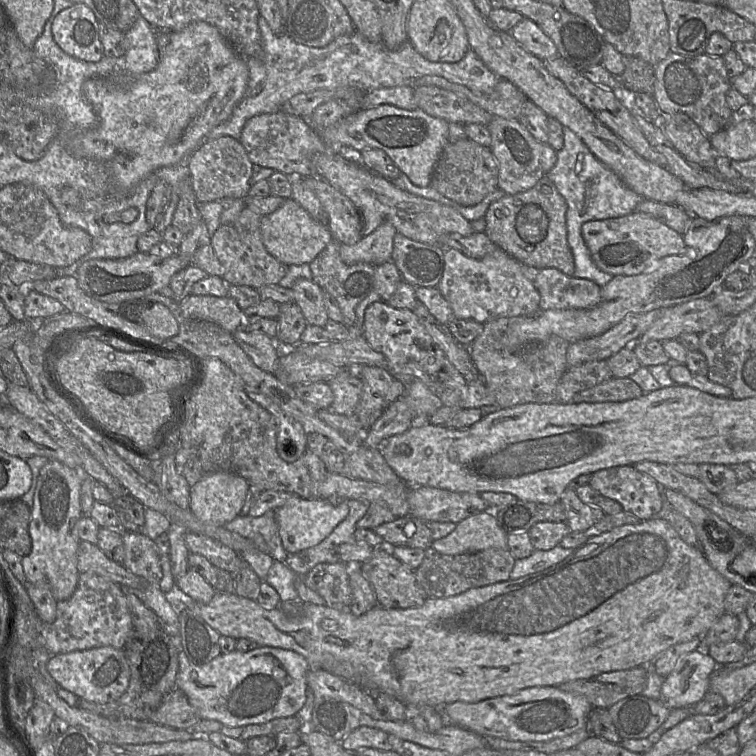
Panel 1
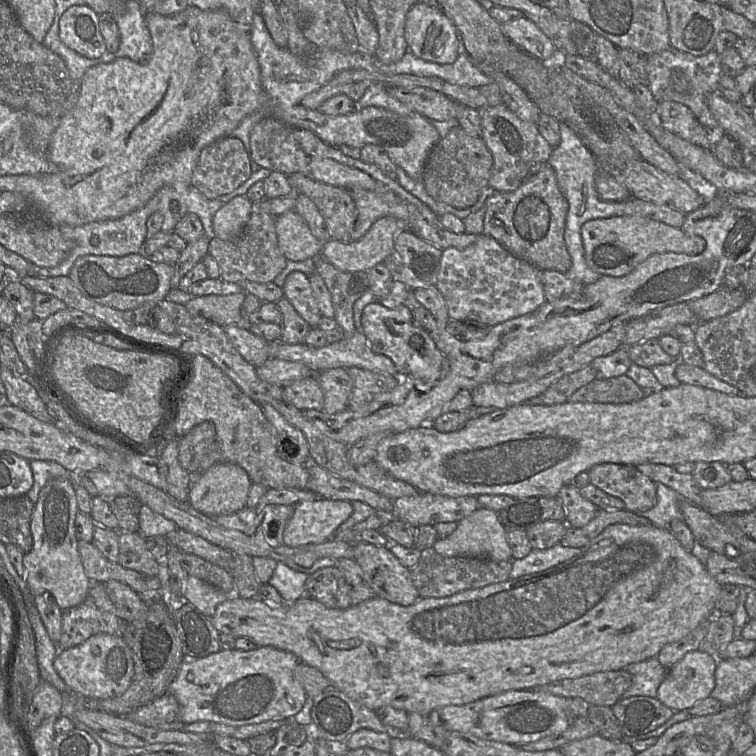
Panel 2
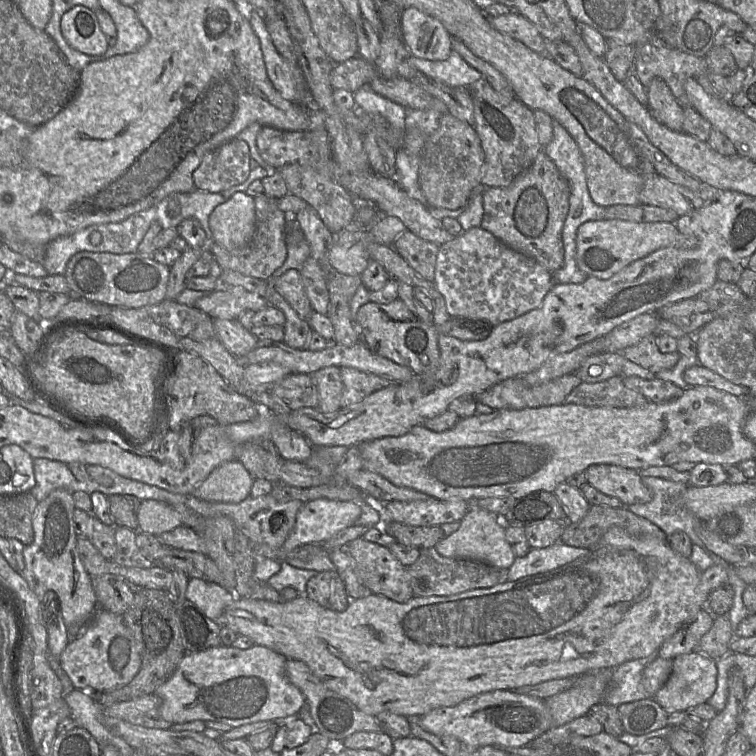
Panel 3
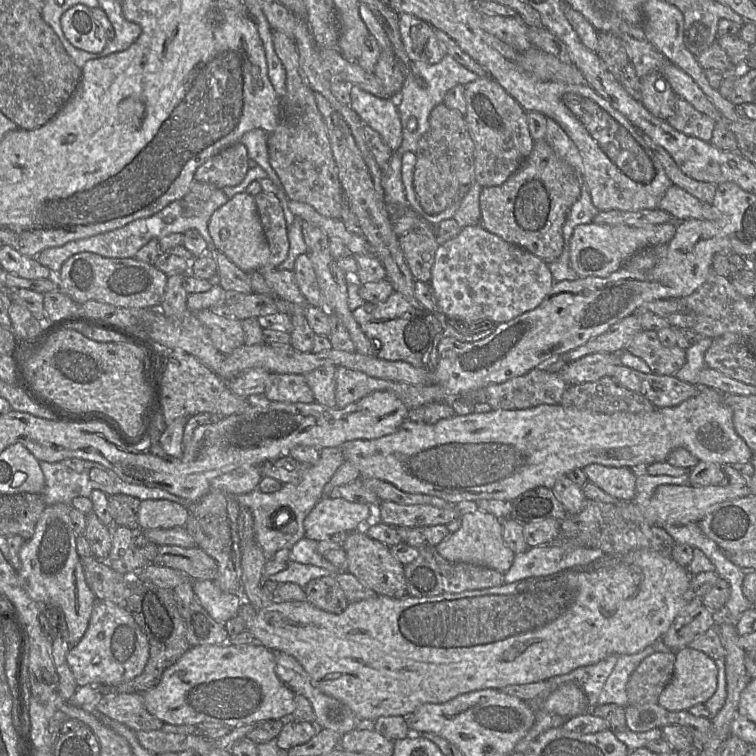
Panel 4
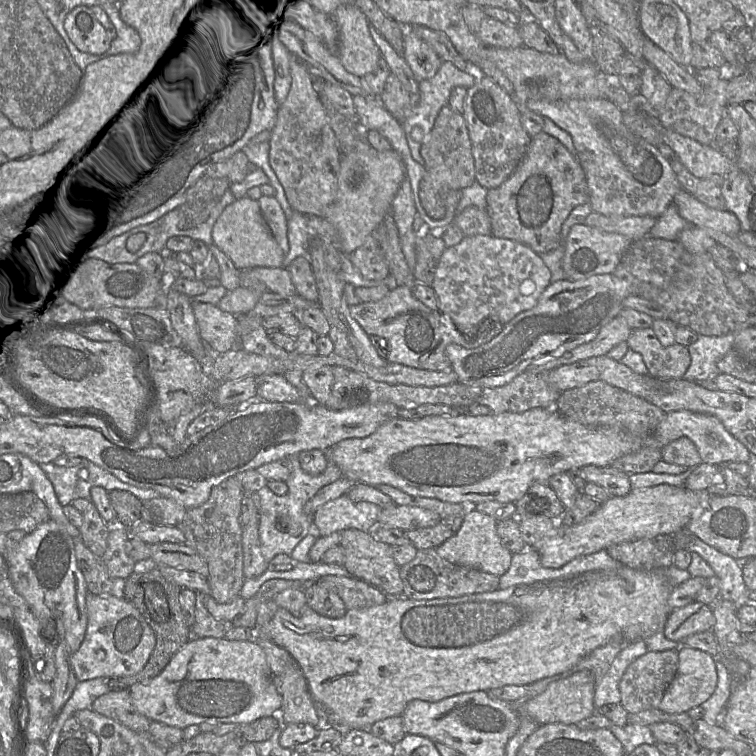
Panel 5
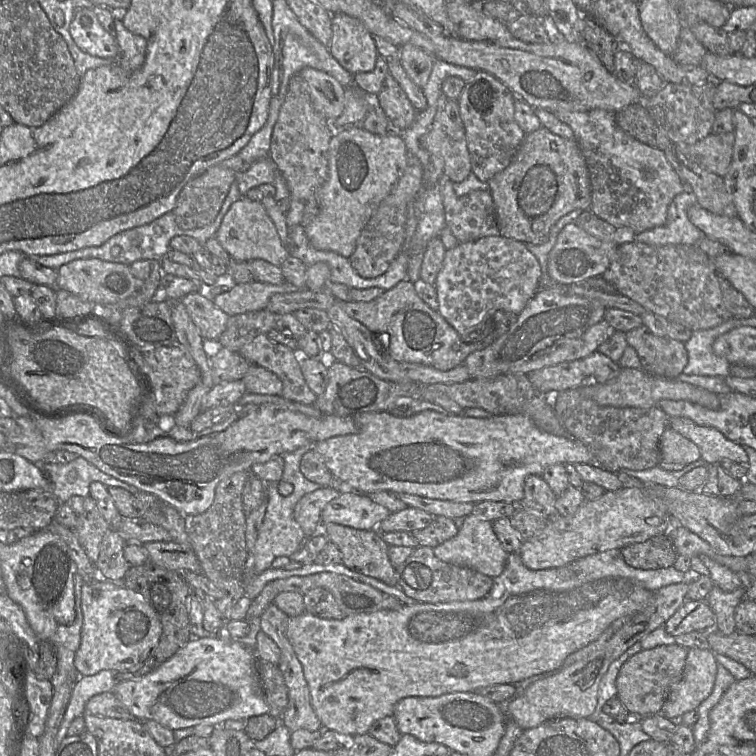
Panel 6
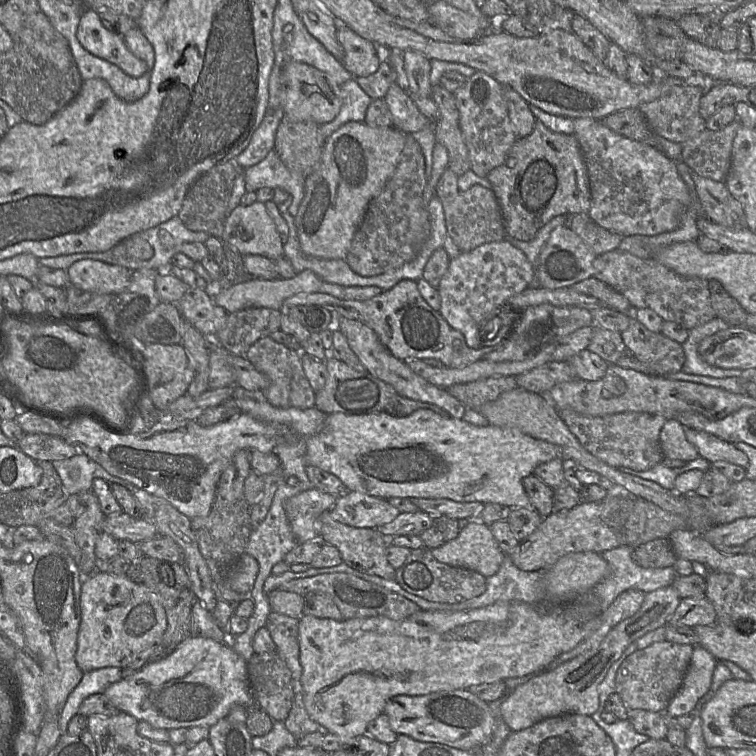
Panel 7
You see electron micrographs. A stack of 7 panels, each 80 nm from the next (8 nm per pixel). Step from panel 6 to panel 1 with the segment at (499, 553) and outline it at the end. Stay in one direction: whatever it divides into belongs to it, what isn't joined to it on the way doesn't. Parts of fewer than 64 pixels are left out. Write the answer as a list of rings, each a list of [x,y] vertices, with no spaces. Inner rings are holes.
[[[488,510],[459,522],[446,537],[431,547],[445,555],[473,553],[489,548],[506,549],[507,534],[499,526],[494,511]]]

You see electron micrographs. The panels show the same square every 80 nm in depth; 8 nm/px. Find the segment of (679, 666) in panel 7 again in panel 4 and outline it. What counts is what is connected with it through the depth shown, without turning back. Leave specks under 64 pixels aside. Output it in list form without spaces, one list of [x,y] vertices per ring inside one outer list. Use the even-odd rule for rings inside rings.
[[[655,652],[643,659],[626,685],[629,705],[658,703],[660,694],[672,679],[676,652]]]

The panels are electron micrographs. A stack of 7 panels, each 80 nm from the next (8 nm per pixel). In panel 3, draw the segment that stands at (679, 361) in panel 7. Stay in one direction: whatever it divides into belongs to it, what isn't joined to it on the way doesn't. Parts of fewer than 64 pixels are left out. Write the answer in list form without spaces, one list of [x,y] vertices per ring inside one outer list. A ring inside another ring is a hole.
[[[657,335],[644,337],[636,345],[623,351],[625,358],[656,374],[676,366],[681,355],[678,351],[663,353],[657,345]]]

